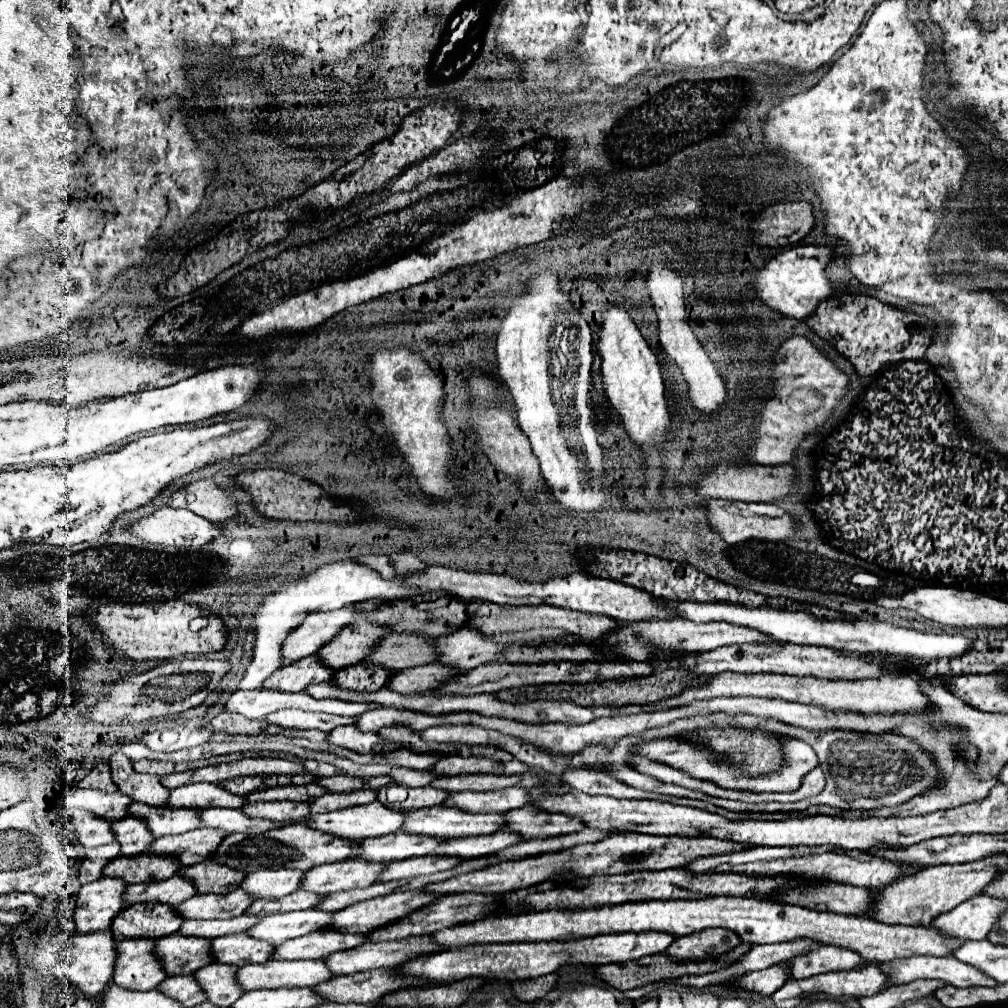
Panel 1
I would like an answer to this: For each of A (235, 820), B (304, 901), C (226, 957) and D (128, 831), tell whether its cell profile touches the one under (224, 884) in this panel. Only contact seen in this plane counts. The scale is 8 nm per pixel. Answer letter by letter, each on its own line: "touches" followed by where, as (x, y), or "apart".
A: apart
B: apart
C: apart
D: apart

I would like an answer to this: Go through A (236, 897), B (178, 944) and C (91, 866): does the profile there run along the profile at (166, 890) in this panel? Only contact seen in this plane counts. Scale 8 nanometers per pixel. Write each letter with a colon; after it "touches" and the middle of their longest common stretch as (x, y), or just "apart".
A: touches (184, 899)
B: apart
C: apart

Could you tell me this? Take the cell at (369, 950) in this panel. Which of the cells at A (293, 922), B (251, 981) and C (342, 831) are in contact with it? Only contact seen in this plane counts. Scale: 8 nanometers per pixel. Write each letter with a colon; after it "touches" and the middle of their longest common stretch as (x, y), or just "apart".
A: apart
B: touches (327, 966)
C: apart

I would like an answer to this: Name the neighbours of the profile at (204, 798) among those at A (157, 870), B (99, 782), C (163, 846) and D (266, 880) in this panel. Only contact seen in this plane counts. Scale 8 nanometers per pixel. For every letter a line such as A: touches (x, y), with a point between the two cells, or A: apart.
A: apart
B: apart
C: apart
D: apart

